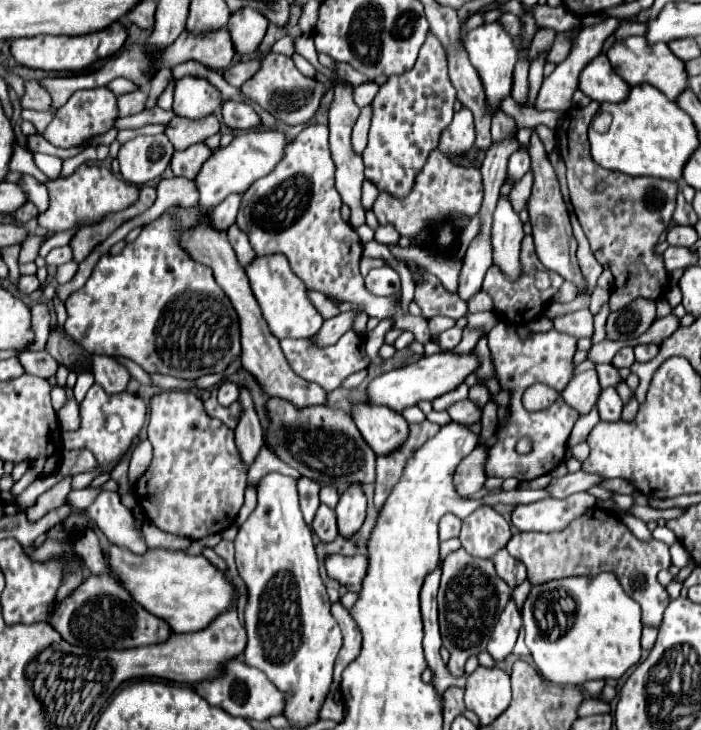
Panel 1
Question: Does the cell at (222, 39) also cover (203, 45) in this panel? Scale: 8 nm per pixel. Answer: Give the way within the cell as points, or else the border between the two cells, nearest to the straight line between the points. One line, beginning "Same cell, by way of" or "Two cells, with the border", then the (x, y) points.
Same cell, by way of (212, 45)

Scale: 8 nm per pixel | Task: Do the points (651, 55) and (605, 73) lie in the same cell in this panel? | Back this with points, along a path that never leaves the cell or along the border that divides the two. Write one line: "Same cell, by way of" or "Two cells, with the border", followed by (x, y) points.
Two cells, with the border (607, 55), (609, 62), (615, 67), (615, 72), (632, 87)

